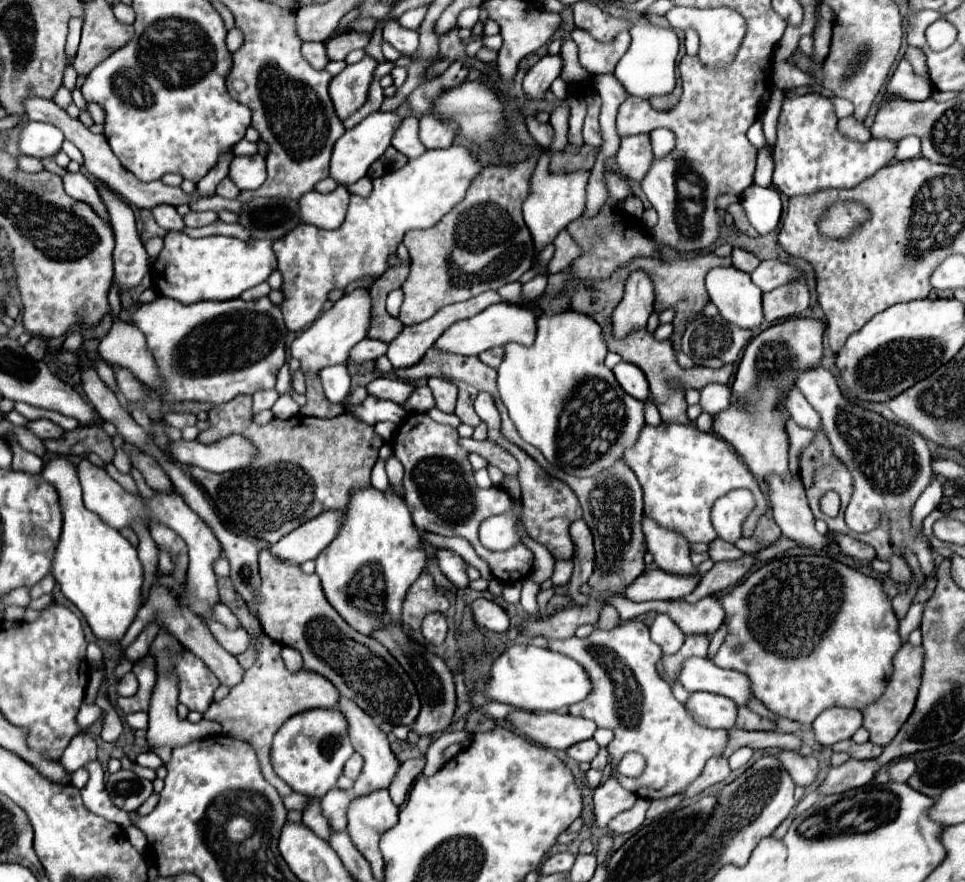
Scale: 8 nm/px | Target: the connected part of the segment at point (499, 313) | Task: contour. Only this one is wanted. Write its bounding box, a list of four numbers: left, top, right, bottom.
[432,302,536,356]

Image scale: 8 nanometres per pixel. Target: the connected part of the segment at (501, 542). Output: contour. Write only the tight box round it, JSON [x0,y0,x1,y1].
[479,500,522,551]

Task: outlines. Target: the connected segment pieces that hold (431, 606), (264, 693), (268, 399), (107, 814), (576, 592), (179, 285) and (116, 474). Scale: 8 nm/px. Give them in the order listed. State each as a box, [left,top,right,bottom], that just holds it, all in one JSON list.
[[402,570,448,630],[202,636,340,810],[254,388,278,414],[82,762,134,828],[566,518,594,605],[152,232,276,304],[104,463,139,494]]

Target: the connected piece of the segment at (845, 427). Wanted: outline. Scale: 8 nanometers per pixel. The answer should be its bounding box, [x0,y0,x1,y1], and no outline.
[796,366,936,578]

